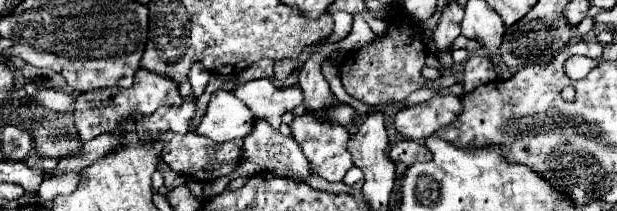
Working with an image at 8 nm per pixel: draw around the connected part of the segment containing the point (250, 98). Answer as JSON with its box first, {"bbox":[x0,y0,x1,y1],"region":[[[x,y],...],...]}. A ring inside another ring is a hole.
{"bbox":[232,80,304,128],"region":[[[252,80],[238,84],[232,94],[242,100],[256,118],[266,120],[272,128],[280,128],[280,116],[298,108],[304,102],[304,94],[298,86],[276,88],[270,80]]]}

